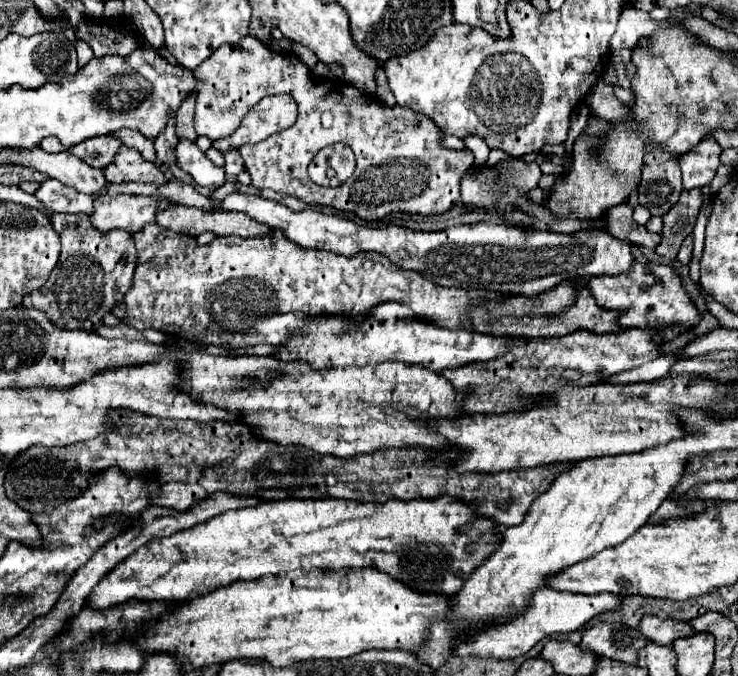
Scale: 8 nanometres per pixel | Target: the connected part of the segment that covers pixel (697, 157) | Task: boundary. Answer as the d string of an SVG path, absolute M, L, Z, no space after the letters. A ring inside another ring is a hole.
M705 137L689 153L679 155L679 165L683 173L683 189L699 189L711 183L719 167L721 147L713 137Z

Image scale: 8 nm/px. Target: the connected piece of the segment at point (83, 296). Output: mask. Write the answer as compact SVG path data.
M51 213L49 219L61 237L63 249L55 269L51 271L51 283L47 283L41 291L33 291L25 296L23 307L35 307L47 313L57 327L95 331L95 327L101 323L101 317L111 311L117 301L121 301L133 283L133 271L137 265L133 235L123 229L101 233L93 229L89 215Z

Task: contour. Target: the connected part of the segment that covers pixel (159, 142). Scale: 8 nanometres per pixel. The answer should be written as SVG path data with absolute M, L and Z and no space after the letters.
M175 111L169 113L165 129L163 129L163 131L157 135L157 139L155 139L155 151L157 151L157 155L163 155L163 157L161 157L163 163L171 163L171 165L175 165L173 145L177 145L177 133L175 133Z

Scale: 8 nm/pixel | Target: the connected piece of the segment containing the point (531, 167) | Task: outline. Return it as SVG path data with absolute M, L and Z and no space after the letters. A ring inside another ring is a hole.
M513 159L513 161L503 161L499 165L501 165L501 173L497 173L497 177L485 177L485 171L481 171L475 177L471 177L469 171L465 173L465 177L461 181L461 201L465 205L481 205L481 207L487 207L487 209L497 209L501 213L513 211L515 201L519 197L525 197L525 189L537 187L537 183L539 183L539 179L543 175L535 161L527 165L527 163L519 161L519 159Z

